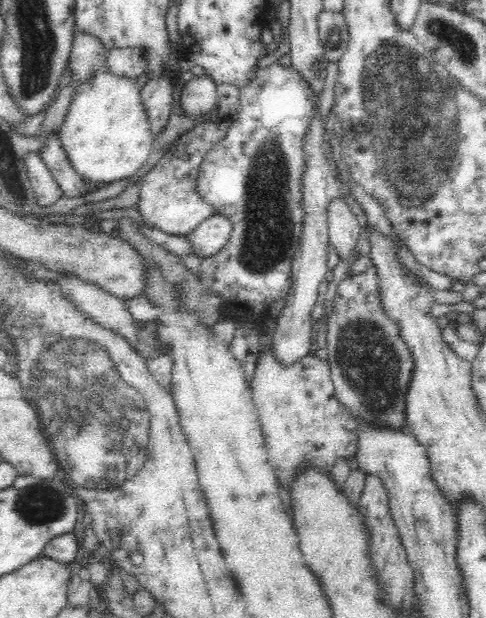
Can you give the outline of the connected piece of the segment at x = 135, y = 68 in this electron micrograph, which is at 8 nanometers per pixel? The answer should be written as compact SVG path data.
M113 48L107 58L108 72L112 75L134 80L146 72L148 62L140 49Z

